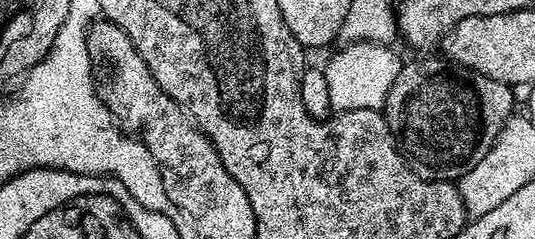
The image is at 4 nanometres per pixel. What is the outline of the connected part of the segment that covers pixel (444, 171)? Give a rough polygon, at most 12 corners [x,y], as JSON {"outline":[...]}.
{"outline":[[437,57],[402,64],[383,112],[415,175],[457,183],[514,90]]}

